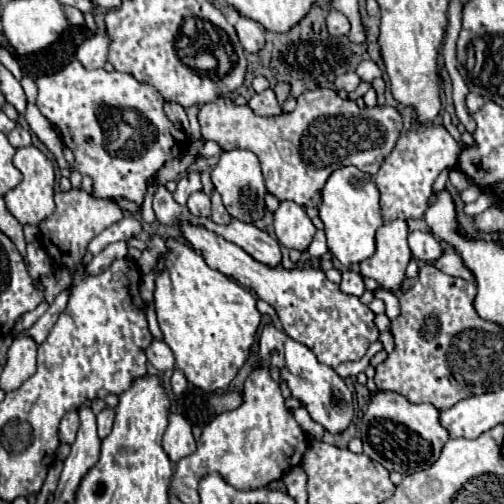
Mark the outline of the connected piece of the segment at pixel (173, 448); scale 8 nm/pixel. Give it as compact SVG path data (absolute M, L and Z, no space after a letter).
M170 415L170 425L164 433L164 451L170 461L180 461L196 451L196 441L192 437L192 427L182 415Z

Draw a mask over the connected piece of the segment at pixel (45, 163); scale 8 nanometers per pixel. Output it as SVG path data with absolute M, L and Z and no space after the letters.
M28 145L28 147L16 149L14 165L20 169L24 179L20 181L20 185L16 185L4 195L6 207L22 225L38 225L54 211L54 179L56 179L54 163L40 149L36 149L34 145Z

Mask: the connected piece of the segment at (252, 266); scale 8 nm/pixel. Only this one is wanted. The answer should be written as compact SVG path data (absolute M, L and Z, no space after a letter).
M192 223L180 225L184 239L204 255L206 263L224 273L226 277L238 281L242 287L256 293L258 299L270 303L278 315L278 321L288 337L308 345L320 363L336 369L344 361L360 361L368 347L378 339L378 329L374 325L374 311L364 305L358 297L344 295L340 287L326 279L320 269L284 269L268 267L252 259L242 247L226 241L224 237L206 231L204 227L194 227Z

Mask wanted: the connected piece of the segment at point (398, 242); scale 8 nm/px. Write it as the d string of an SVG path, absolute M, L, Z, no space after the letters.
M398 219L398 221L390 221L390 223L384 223L378 231L376 231L376 253L362 261L360 263L360 273L364 277L372 277L376 279L384 289L388 291L398 291L402 287L402 281L404 281L404 271L406 271L406 265L410 261L410 247L408 247L408 225L404 219Z

